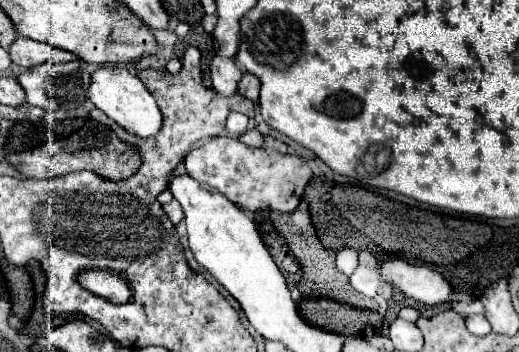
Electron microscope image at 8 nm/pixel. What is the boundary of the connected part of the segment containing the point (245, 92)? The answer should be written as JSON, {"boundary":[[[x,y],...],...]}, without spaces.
{"boundary":[[[243,73],[237,91],[239,91],[243,97],[247,97],[247,99],[257,101],[257,99],[259,99],[259,85],[261,85],[261,83],[259,83],[259,79],[257,79],[255,75],[251,75],[251,73]]]}

